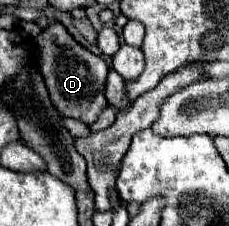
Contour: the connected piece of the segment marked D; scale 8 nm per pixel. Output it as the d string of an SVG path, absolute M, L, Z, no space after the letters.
M60 23L48 25L48 29L44 29L36 37L36 43L40 47L40 71L58 113L62 113L62 117L78 119L84 125L92 125L108 105L104 97L108 65L104 63L104 59L100 55L92 55L88 49L76 43Z

